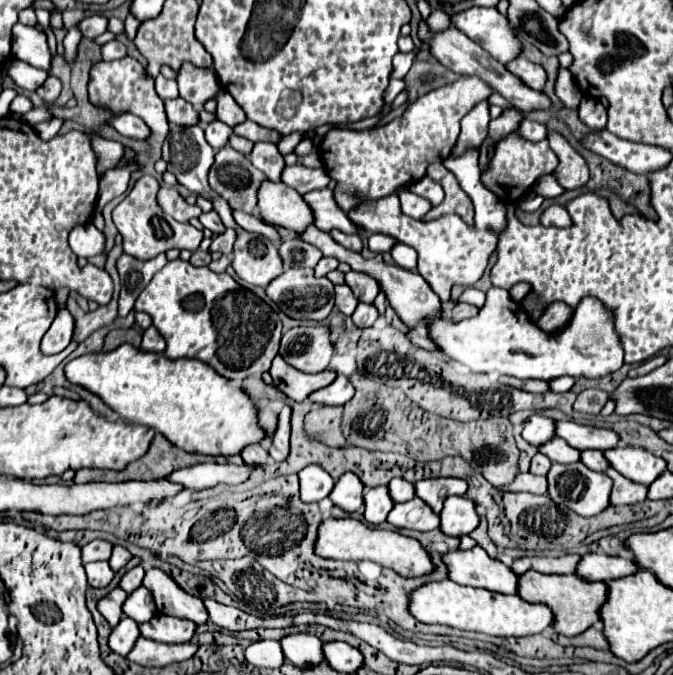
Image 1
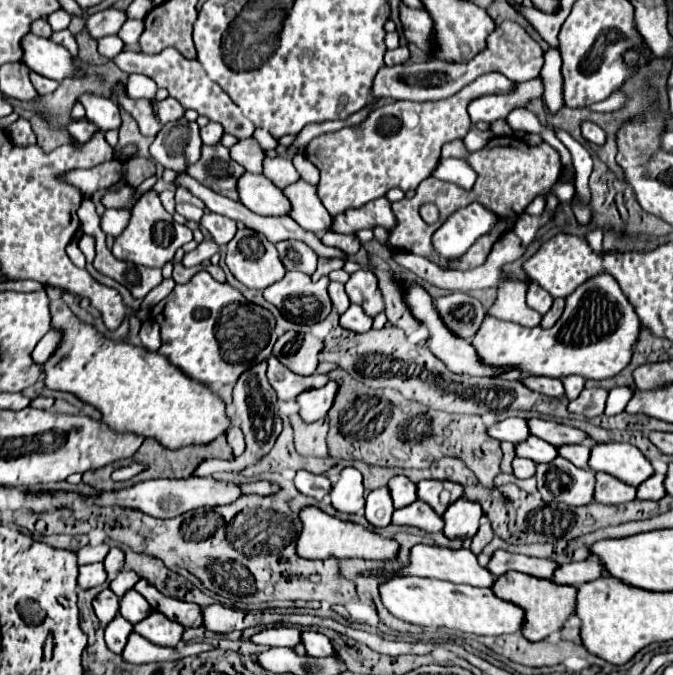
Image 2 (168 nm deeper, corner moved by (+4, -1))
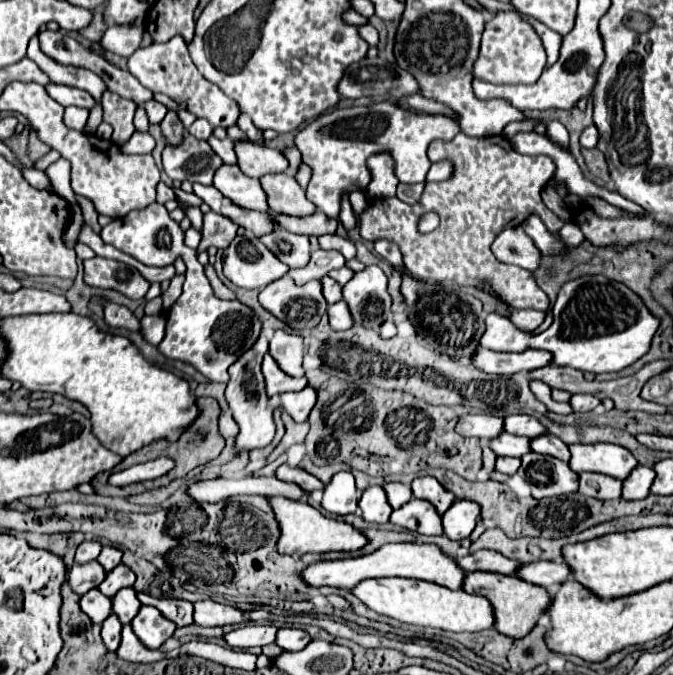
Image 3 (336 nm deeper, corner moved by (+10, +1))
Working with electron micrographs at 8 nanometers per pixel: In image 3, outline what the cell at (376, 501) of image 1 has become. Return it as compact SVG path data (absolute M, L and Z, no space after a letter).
M370 486L368 490L364 490L360 498L360 508L362 508L362 518L366 522L376 522L376 524L386 524L392 514L392 506L388 504L382 486Z

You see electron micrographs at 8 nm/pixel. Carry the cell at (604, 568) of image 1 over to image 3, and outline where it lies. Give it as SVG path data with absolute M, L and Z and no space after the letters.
M528 562L528 564L520 564L520 570L516 570L516 576L524 582L532 582L536 586L546 588L550 594L552 590L556 592L556 588L570 578L570 568L560 562Z

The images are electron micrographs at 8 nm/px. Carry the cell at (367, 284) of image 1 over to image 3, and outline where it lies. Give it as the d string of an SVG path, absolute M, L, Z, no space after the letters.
M368 266L362 272L356 272L354 278L342 288L344 302L350 308L354 324L372 330L378 330L384 324L384 314L392 306L386 284L386 274L378 266Z

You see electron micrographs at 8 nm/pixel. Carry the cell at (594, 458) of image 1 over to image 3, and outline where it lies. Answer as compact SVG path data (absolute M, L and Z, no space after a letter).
M552 434L536 436L536 438L530 440L530 444L532 444L532 452L536 452L536 454L548 454L548 456L554 456L554 458L564 460L564 462L570 460L568 446L560 438L556 438Z

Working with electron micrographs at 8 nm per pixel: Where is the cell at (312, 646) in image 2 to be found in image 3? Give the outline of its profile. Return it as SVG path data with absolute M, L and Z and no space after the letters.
M280 628L274 640L274 644L278 644L284 652L296 652L304 648L308 642L310 642L310 636L300 628Z

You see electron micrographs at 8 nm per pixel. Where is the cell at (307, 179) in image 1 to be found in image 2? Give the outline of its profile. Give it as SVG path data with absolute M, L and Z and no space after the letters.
M266 158L264 160L264 176L268 180L272 180L280 190L284 190L286 186L294 184L300 180L296 168L292 166L292 162L288 158Z

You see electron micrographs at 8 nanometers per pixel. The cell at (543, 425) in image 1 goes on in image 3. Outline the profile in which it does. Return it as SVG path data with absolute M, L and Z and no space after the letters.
M464 414L456 422L456 432L460 436L476 436L476 438L494 438L502 432L502 418L490 414Z

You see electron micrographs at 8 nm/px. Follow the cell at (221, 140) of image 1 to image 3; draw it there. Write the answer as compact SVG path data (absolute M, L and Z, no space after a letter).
M200 118L200 120L196 120L196 122L190 126L190 134L192 134L194 138L198 138L198 140L208 140L208 138L212 136L212 126L208 124L208 120Z

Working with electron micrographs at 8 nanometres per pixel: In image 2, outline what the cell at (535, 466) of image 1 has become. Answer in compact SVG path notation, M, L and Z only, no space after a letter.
M514 458L512 462L512 468L514 468L514 476L518 478L532 478L534 476L534 470L536 470L536 464L530 462L528 458Z

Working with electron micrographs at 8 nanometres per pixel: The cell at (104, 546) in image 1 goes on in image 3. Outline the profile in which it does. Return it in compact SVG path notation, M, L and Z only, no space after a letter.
M90 540L90 542L82 542L76 550L76 562L78 564L86 564L86 562L92 562L98 558L102 550L102 544L96 542L96 540Z

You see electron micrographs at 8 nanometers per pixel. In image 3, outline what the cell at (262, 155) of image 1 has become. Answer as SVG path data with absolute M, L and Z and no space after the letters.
M216 136L208 138L208 144L212 146L212 150L222 158L224 164L236 164L236 154L234 154L234 142L230 138L226 140L218 140Z

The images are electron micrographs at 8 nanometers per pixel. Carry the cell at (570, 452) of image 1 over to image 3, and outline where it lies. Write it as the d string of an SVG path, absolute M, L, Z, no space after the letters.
M502 432L500 436L490 440L490 448L496 456L514 456L520 458L526 452L530 452L530 440L524 436L514 436L514 434L506 434Z

